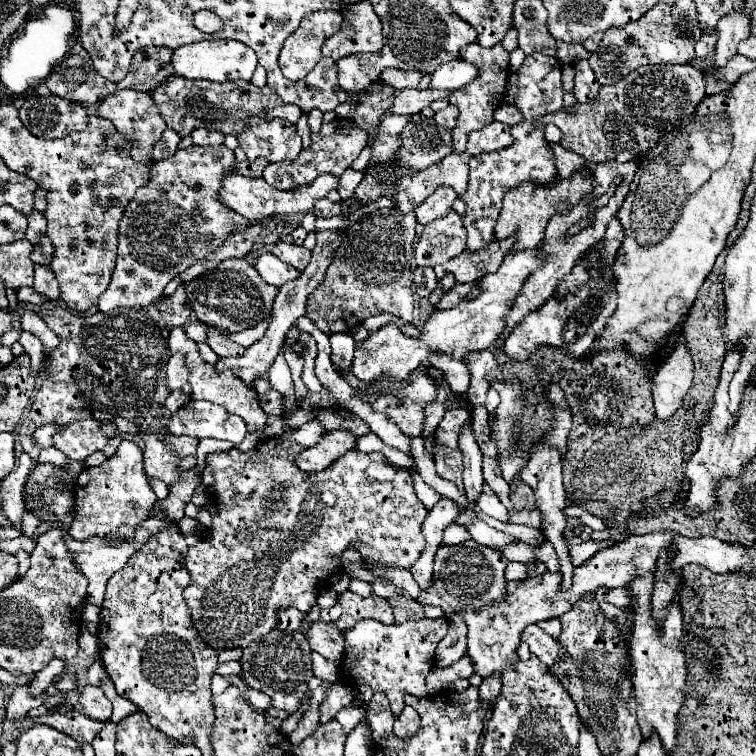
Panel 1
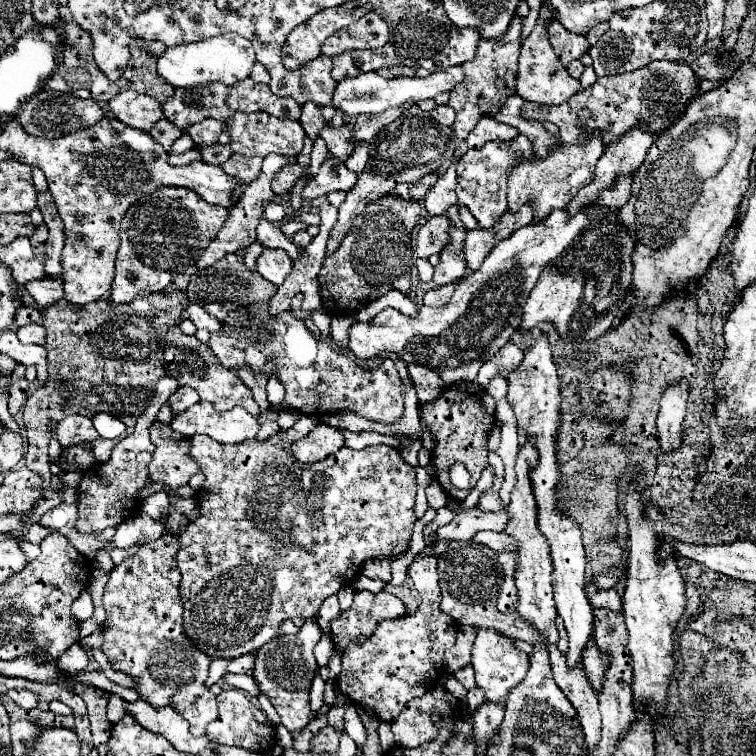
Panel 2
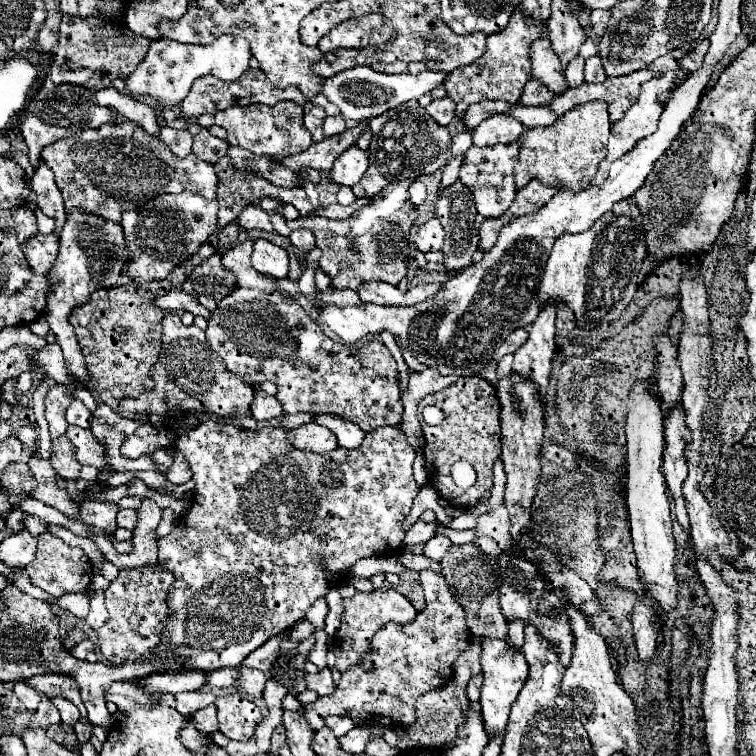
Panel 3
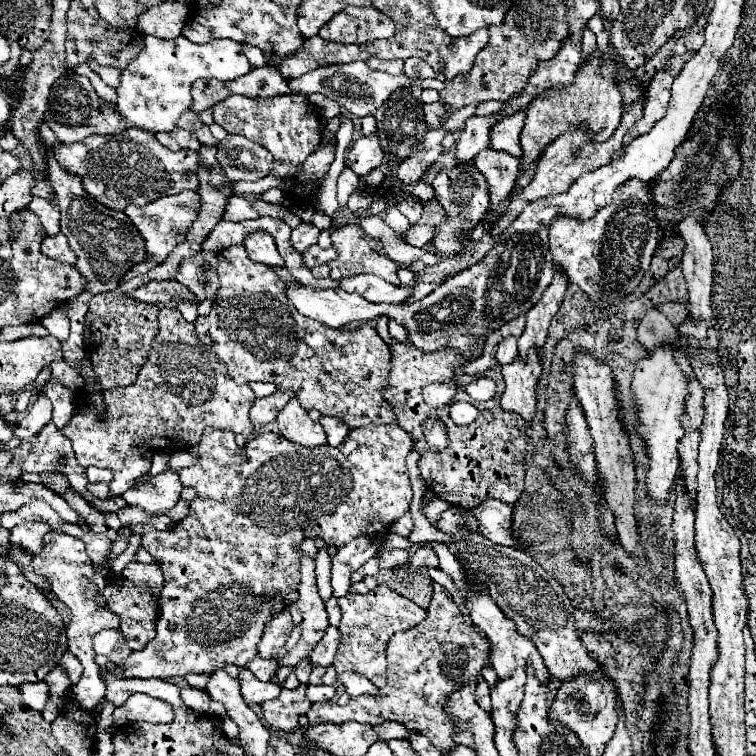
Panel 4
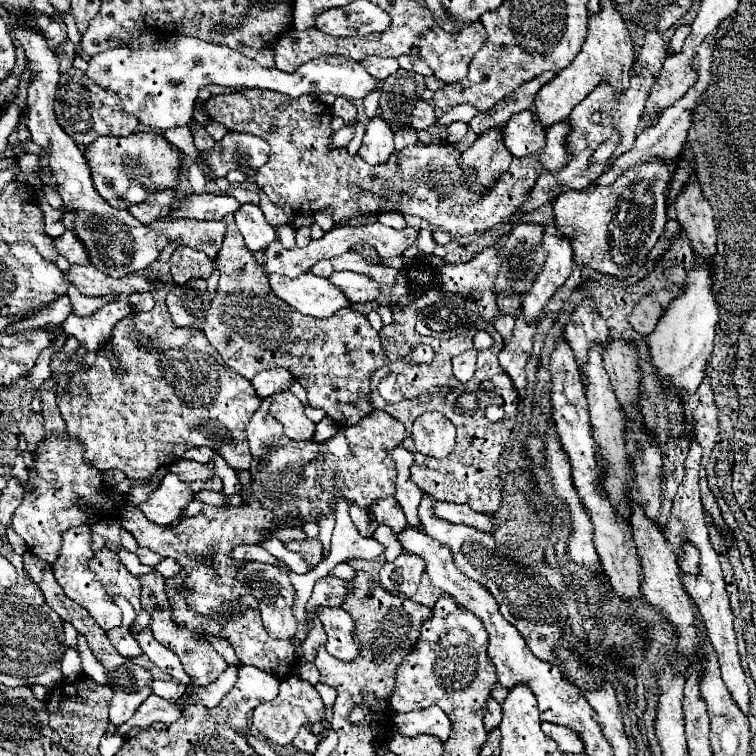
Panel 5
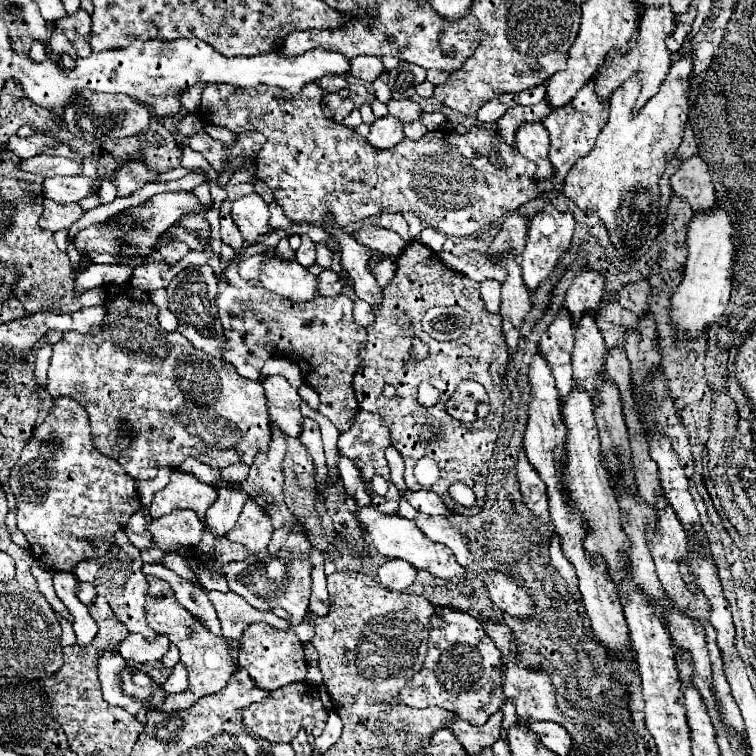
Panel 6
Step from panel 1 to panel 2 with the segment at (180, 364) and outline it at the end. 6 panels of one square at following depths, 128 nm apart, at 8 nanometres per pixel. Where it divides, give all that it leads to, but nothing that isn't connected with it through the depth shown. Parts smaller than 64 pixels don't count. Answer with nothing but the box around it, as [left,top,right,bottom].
[76,376,178,532]

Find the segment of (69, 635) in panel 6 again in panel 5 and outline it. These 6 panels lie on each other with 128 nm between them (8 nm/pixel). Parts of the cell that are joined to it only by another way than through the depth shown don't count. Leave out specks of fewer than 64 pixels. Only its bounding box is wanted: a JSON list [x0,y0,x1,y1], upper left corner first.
[62,648,82,680]

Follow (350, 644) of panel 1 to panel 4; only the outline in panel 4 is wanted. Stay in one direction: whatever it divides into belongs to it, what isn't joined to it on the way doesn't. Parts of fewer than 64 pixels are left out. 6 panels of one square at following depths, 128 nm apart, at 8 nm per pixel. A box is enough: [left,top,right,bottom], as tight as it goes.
[308,582,490,754]

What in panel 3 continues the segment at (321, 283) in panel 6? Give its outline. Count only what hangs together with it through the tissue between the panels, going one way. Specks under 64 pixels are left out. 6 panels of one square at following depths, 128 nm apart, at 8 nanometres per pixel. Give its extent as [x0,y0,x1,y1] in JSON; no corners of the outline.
[360,282,442,306]

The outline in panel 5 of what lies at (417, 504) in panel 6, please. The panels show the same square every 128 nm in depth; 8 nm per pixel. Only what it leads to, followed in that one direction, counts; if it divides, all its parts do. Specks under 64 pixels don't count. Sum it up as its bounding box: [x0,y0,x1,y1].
[432,500,494,532]

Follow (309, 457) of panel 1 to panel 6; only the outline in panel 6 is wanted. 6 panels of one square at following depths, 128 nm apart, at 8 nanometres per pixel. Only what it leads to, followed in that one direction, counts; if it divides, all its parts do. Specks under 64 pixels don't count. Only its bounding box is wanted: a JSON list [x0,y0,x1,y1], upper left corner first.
[260,376,300,436]

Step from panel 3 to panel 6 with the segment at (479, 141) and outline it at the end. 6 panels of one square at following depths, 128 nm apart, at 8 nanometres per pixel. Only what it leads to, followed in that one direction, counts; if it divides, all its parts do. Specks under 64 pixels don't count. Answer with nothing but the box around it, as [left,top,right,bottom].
[514,122,554,184]

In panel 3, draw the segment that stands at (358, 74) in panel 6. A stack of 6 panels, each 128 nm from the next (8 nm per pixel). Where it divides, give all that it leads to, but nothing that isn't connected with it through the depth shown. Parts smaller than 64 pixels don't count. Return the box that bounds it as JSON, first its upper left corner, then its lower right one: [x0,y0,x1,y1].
[372,62,408,74]

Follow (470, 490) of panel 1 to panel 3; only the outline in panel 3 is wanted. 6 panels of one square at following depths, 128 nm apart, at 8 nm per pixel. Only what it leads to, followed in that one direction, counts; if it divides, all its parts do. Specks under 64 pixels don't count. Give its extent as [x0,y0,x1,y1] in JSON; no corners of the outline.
[424,536,452,562]

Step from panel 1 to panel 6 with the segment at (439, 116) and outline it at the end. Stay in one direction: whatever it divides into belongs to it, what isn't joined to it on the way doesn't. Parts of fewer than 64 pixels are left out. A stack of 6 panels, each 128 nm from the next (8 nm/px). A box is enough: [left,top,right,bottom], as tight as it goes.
[388,98,420,122]

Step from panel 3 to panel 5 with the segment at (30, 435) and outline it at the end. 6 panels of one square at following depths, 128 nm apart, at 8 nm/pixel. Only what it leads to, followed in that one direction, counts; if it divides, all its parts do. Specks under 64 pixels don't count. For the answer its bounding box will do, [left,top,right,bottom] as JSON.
[140,572,226,688]

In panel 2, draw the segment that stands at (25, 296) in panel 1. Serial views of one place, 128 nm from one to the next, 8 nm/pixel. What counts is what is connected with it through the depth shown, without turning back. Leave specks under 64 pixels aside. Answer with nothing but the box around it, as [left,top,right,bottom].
[24,276,64,310]

